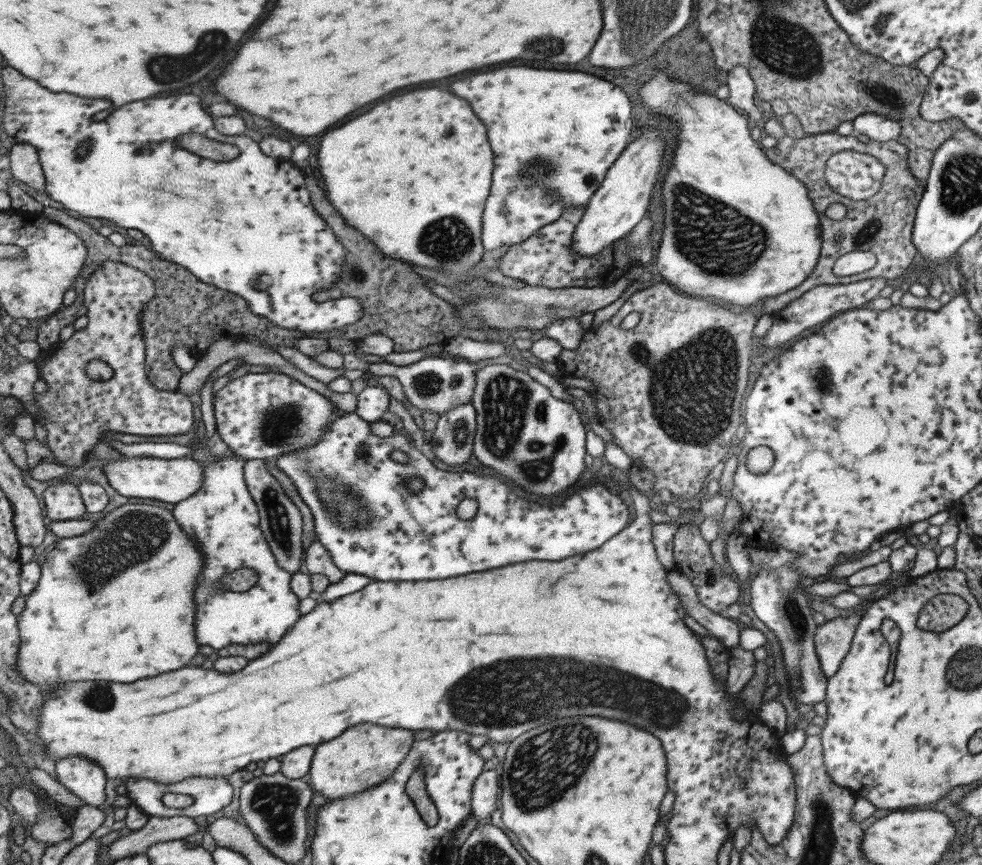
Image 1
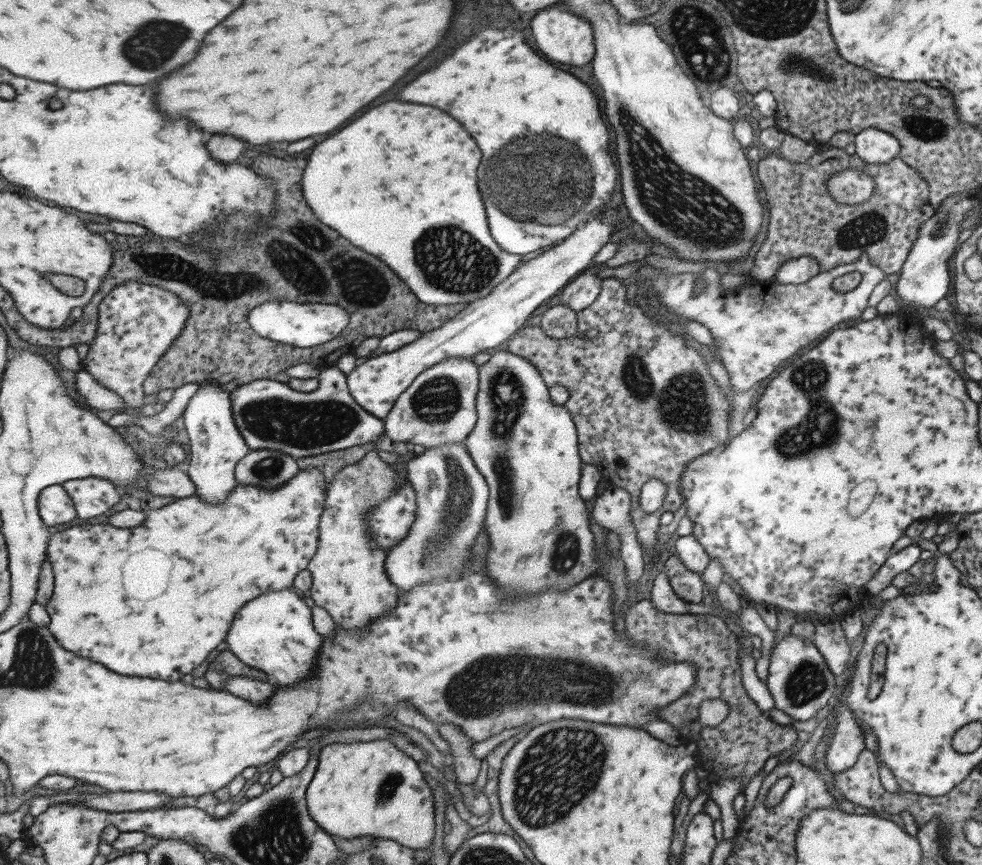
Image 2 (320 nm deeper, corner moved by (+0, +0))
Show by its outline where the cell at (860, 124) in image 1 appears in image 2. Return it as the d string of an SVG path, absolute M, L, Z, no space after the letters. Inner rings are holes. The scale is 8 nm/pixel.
M877 128L861 130L854 135L853 144L854 154L867 164L886 164L900 151L899 141Z

